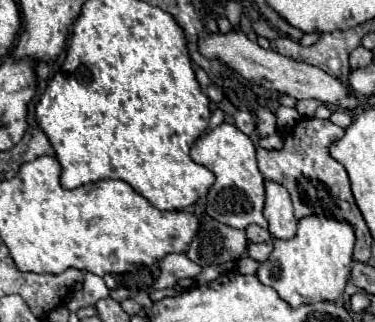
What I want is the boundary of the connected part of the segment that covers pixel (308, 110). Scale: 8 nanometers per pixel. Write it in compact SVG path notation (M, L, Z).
M303 99L297 103L297 111L301 117L313 117L315 115L315 109L319 107L321 103L315 101L315 99Z

